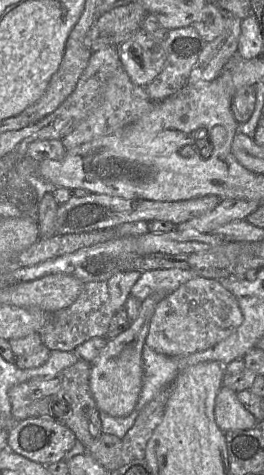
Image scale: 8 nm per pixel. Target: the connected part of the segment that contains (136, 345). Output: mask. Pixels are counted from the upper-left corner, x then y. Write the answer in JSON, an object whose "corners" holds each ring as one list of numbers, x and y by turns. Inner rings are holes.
{"corners":[[160,293,150,294,142,301,138,317,130,327,116,336,108,339,99,356,91,363,90,390,99,411,113,417,126,417,135,409,143,384,142,351,145,345,150,322,157,304,165,296]]}

